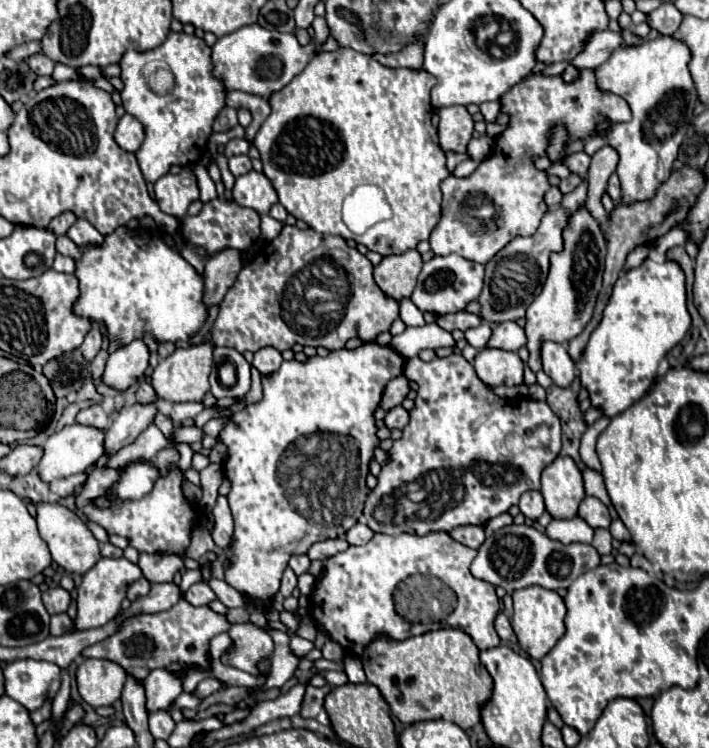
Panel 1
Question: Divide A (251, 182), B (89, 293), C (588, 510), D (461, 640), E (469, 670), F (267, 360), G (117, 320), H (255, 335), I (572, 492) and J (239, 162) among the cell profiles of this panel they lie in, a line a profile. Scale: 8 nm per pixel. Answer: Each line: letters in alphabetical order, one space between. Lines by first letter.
A
B G
C
D E
F
H
I
J

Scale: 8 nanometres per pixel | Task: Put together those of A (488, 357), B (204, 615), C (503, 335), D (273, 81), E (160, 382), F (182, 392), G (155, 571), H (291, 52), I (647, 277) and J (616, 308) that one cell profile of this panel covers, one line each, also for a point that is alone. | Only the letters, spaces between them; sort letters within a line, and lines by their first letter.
A
B
C
D H
E F
G
I J

